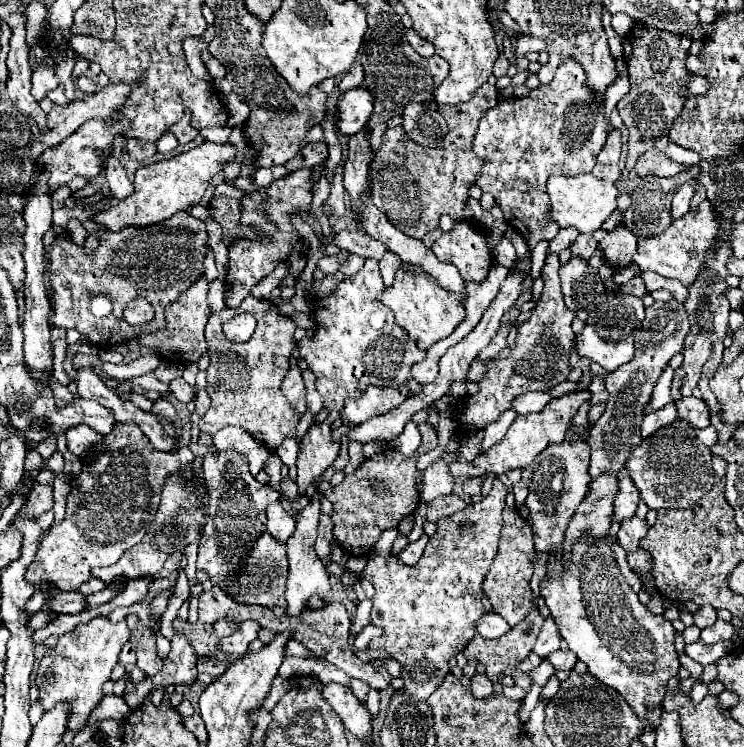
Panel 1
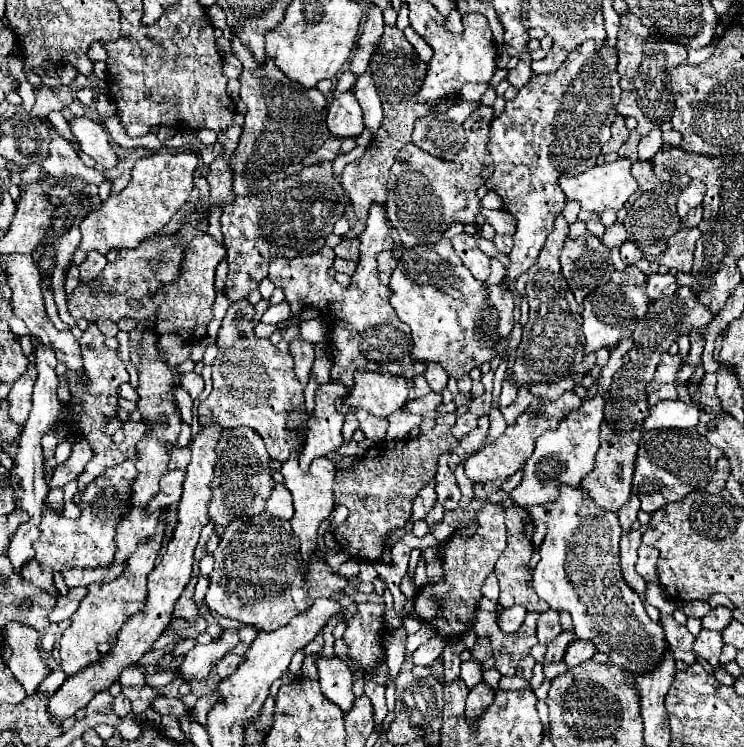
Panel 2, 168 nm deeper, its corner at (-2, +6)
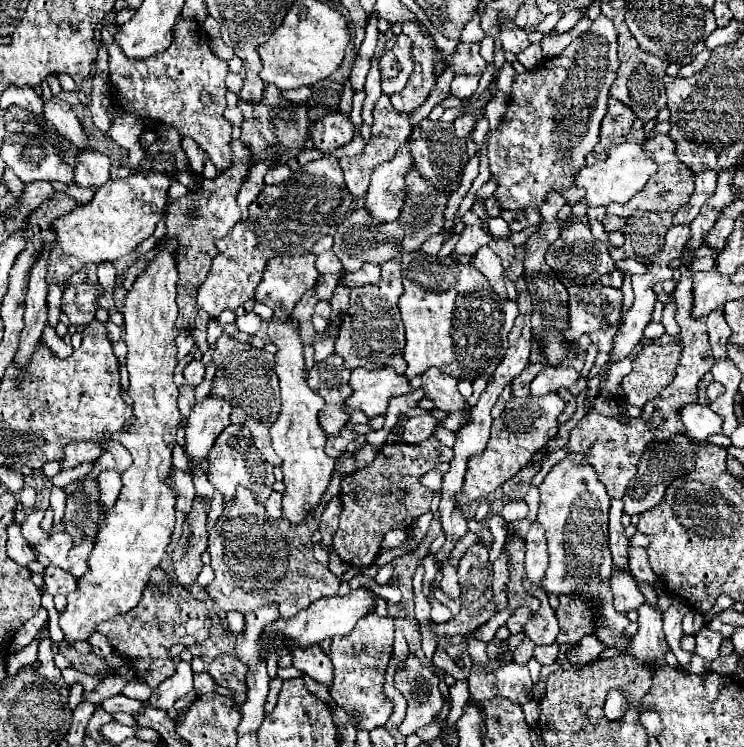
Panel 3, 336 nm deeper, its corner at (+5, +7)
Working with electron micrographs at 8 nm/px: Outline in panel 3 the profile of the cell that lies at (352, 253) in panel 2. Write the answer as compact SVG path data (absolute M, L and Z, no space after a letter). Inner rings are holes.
M366 209L354 211L336 231L334 235L334 247L332 251L336 257L344 263L346 271L356 271L360 265L366 263L384 263L388 259L394 259L398 253L398 239L402 237L402 229L398 223L376 223L372 217L366 215Z

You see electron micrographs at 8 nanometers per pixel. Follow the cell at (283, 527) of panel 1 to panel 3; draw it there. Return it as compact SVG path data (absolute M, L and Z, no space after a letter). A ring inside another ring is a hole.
M272 493L270 497L268 497L268 501L264 503L264 507L266 507L266 511L268 511L268 515L272 517L272 519L280 519L282 517L282 493Z

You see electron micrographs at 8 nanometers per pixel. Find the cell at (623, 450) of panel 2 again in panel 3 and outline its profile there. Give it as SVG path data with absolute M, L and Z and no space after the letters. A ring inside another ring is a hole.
M590 411L570 433L570 439L566 443L568 453L584 453L588 457L588 465L594 465L596 475L606 485L610 499L622 499L630 479L636 473L638 459L646 451L648 443L652 441L652 433L648 431L644 419L626 419L624 423L620 417L604 417L596 411Z

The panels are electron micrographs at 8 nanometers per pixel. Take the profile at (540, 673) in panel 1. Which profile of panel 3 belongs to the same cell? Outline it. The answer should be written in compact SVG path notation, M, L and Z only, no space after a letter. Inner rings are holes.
M560 597L556 617L560 623L560 633L556 639L558 645L576 643L594 631L594 613L590 611L590 605L584 597Z

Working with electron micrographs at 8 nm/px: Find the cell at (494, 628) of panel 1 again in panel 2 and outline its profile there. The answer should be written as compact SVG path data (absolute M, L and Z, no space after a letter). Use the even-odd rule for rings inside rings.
M511 606L507 610L499 612L499 628L507 634L515 634L515 630L521 628L523 620L525 620L527 610L523 606Z

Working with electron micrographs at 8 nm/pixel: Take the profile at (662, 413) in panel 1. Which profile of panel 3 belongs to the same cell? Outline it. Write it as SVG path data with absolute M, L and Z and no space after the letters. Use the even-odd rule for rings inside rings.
M684 405L684 409L680 409L680 421L688 435L698 441L704 441L708 435L722 433L722 419L708 405Z

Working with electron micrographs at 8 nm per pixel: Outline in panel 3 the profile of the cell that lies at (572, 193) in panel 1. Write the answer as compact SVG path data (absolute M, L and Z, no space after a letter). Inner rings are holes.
M622 143L608 155L606 161L600 161L596 165L586 165L576 175L576 187L582 187L586 191L586 203L588 207L608 205L608 203L626 203L634 193L644 189L650 175L656 173L656 163L642 153L642 147L636 143Z

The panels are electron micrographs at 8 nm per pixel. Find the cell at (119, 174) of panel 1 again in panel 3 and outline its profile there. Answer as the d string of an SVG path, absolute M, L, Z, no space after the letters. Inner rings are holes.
M60 99L44 101L44 115L54 125L54 129L64 139L68 139L72 145L76 145L80 149L90 149L90 139L84 133L80 119L76 117L76 113L72 111L72 107L66 101L60 101Z

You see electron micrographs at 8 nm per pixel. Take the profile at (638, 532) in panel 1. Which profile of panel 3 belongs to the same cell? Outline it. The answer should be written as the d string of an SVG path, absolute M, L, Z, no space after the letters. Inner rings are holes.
M628 567L614 569L614 573L612 573L612 595L614 595L614 607L618 611L624 611L624 613L638 609L646 601Z

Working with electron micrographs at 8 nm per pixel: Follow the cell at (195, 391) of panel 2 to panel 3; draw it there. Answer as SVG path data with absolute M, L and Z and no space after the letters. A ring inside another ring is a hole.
M192 359L188 363L188 367L184 369L184 379L190 383L190 385L200 385L204 381L204 365L198 361L198 359Z

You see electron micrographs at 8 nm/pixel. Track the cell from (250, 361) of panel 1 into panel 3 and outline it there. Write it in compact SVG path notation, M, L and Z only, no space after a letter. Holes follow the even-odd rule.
M222 333L216 341L212 363L216 365L216 375L212 379L210 397L224 397L232 405L230 421L236 425L246 425L252 433L254 445L260 449L264 459L280 467L280 457L274 453L268 429L276 421L280 411L280 389L276 381L276 373L272 373L272 361L276 359L274 353L268 353L264 349L256 349L250 343L240 343L228 333Z

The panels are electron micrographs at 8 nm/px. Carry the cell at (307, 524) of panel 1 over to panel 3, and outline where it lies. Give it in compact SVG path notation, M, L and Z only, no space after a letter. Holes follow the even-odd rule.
M272 319L268 325L268 337L278 347L276 353L276 375L280 379L280 399L282 409L278 419L270 427L272 447L282 457L282 473L284 473L284 499L282 499L282 517L292 521L292 525L304 521L308 513L314 513L320 505L334 469L334 459L324 453L326 435L318 425L318 413L324 407L324 401L312 393L304 375L304 359L302 359L302 341L296 331L296 323L292 321L276 321Z

